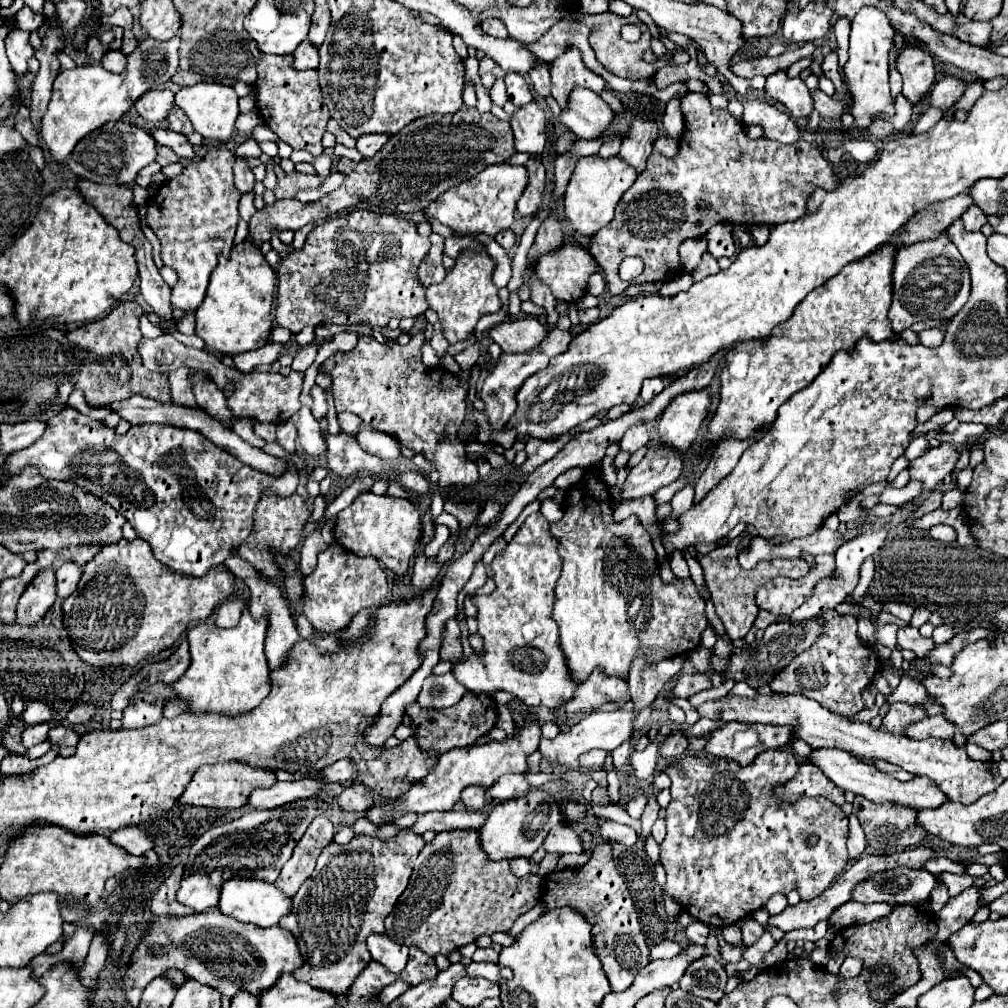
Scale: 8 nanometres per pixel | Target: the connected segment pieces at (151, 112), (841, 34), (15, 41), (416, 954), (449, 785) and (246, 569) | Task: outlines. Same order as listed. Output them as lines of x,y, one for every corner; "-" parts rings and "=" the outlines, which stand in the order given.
152,90
146,92
138,102
138,114
148,122
162,122
174,108
174,92
172,90
=
840,20
840,24
834,24
834,34
836,34
836,42
838,42
840,70
843,69
846,60
848,60
848,32
850,32
850,24
846,20
=
16,30
16,32
10,32
6,38
6,52
18,76
24,76
28,72
28,58
34,56
34,48
30,46
28,36
30,34
24,30
=
410,948
410,960
398,976
400,976
400,980
408,982
410,986
418,986
424,980
432,980
432,976
436,976
436,972
438,972
438,966
436,966
434,958
430,958
428,954
424,954
418,948
=
528,722
526,728
518,730
516,738
506,738
506,742
496,742
492,740
490,744
484,746
474,746
470,750
460,750
454,748
446,754
440,756
436,768
424,776
424,780
420,784
414,784
404,796
400,796
400,800
388,802
384,806
376,806
364,812
364,818
372,820
372,824
380,826
380,824
394,824
396,818
414,812
414,814
426,814
426,812
448,812
454,808
454,804
460,800
460,794
464,788
468,786
482,786
484,790
488,790
492,784
496,784
496,780
504,774
528,774
528,764
526,764
526,756
530,756
540,742
540,728
538,724
=
236,548
236,552
232,552
232,556
224,562
224,566
228,566
228,568
234,572
234,576
242,578
242,580
248,584
248,588
250,588
250,592
252,592
252,596
250,596
250,612
252,612
252,616
254,616
254,618
260,618
260,614
262,614
260,608
266,610
266,614
268,614
266,658
268,658
268,664
270,664
272,670
278,668
278,666
282,666
282,664
286,662
286,654
288,654
288,650
292,648
292,644
296,644
296,642
300,640
300,634
296,632
296,624
292,624
292,616
290,616
288,604
286,604
284,596
282,596
282,588
280,588
276,582
272,582
272,580
268,580
268,578
262,578
262,576
256,572
256,568
252,568
252,564
244,562
244,558
238,554
238,548

